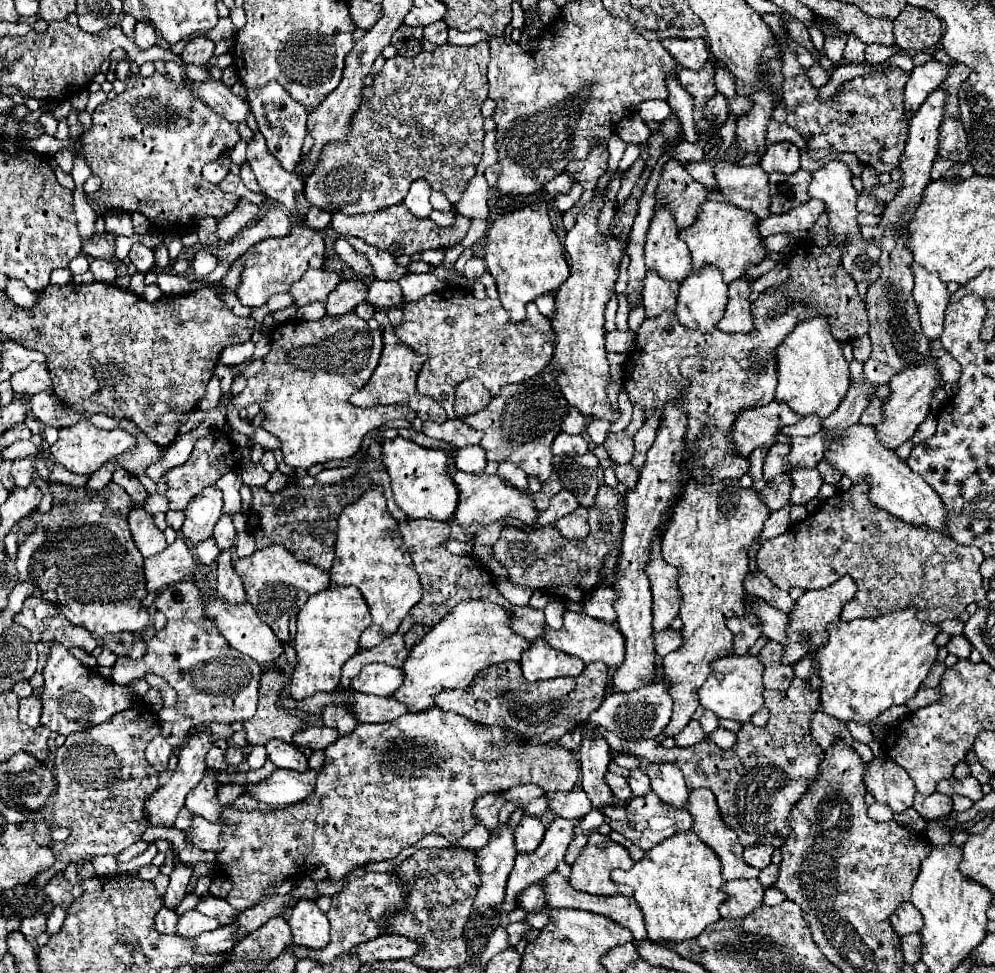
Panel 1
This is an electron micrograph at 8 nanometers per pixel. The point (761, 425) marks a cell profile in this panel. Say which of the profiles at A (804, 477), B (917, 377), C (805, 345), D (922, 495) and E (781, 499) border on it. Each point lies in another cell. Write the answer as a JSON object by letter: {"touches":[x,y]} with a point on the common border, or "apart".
{"A":"apart","B":"apart","C":{"touches":[788,406]},"D":{"touches":[787,424]},"E":"apart"}

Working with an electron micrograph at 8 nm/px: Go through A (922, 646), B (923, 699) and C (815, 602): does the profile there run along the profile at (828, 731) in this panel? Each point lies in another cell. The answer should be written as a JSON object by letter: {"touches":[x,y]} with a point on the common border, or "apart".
{"A":{"touches":[831,716]},"B":"apart","C":"apart"}

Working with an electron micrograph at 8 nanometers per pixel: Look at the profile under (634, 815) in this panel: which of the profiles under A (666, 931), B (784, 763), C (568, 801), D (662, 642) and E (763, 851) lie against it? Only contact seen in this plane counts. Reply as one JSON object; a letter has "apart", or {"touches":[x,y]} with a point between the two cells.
{"A":{"touches":[668,838]},"B":"apart","C":"apart","D":"apart","E":"apart"}

